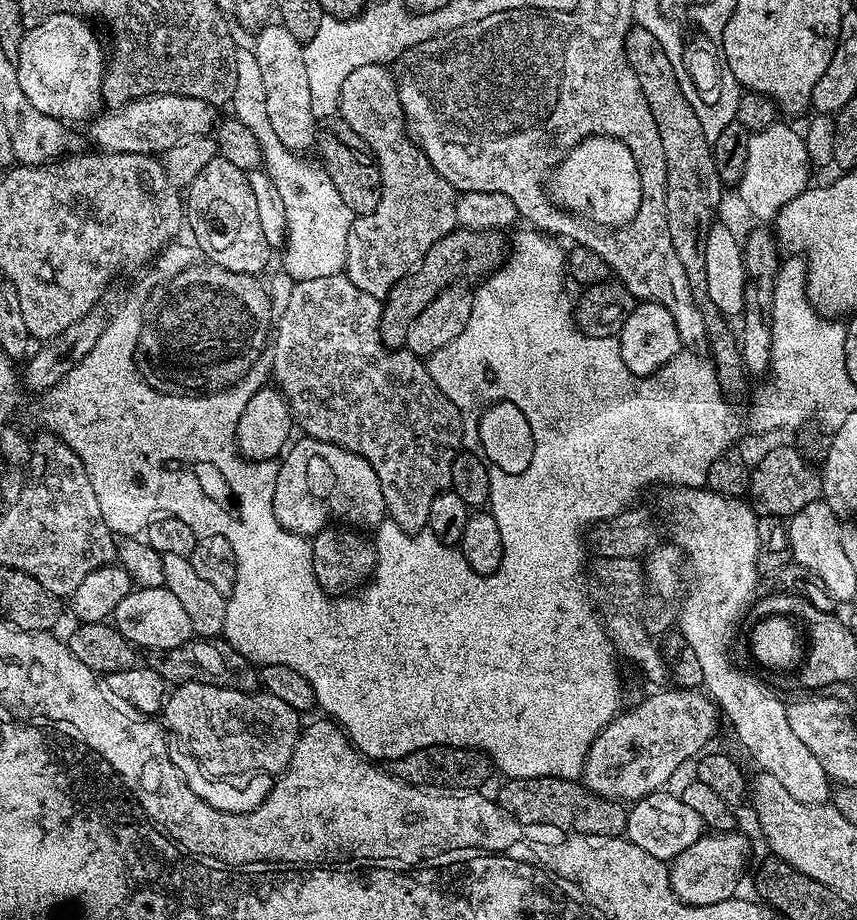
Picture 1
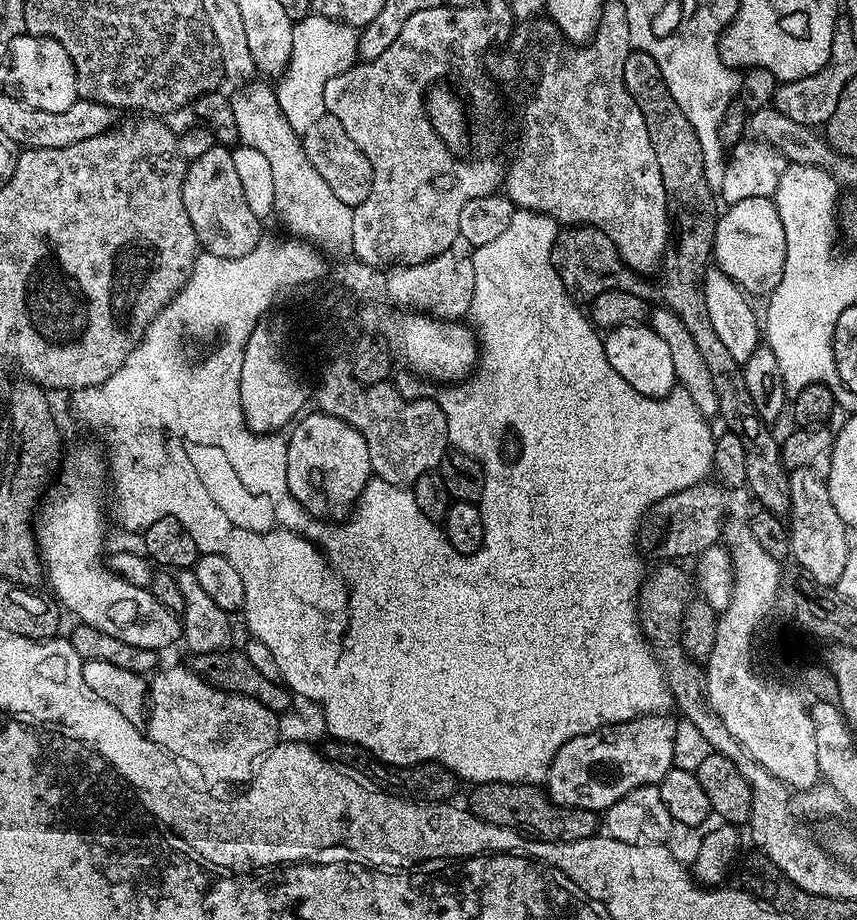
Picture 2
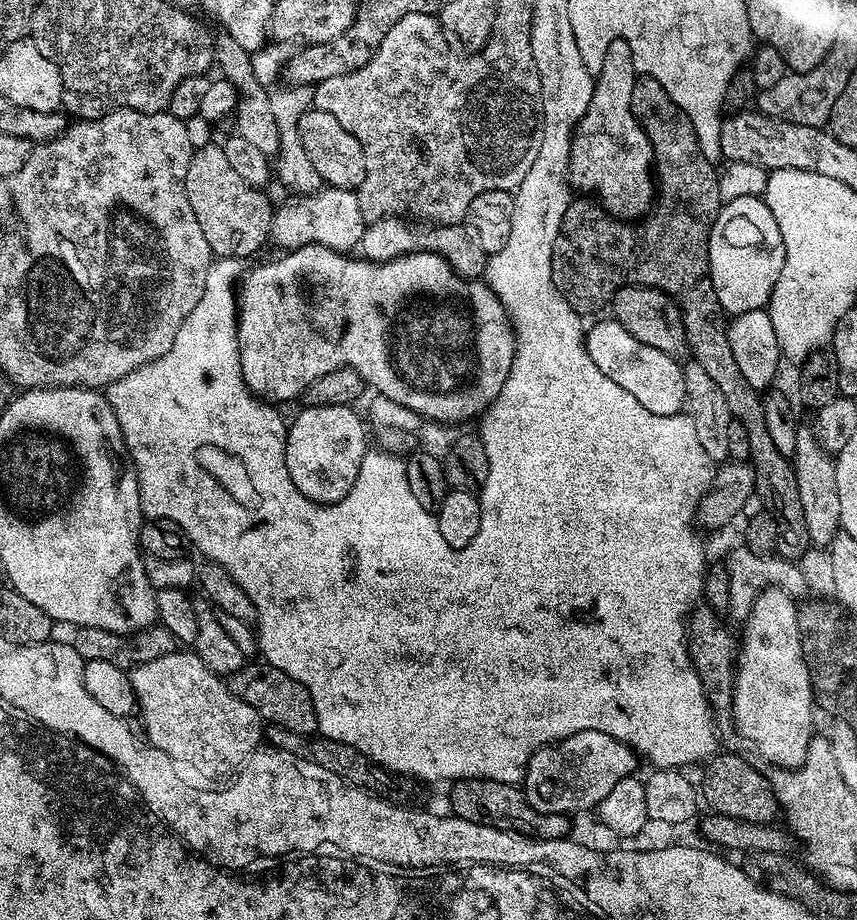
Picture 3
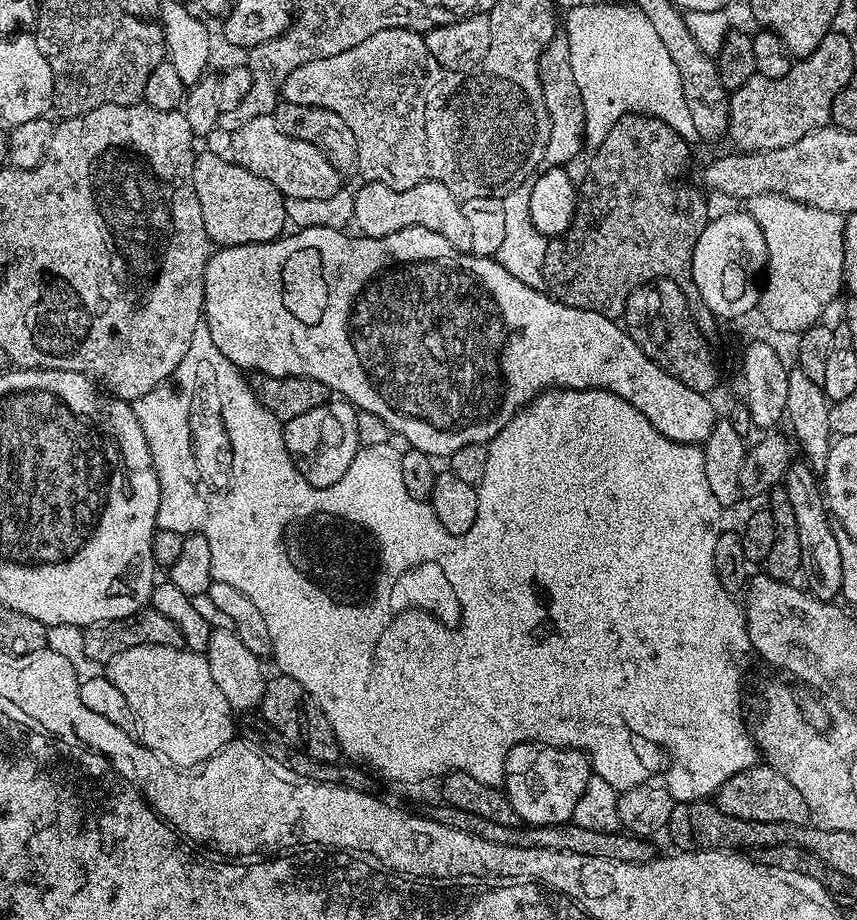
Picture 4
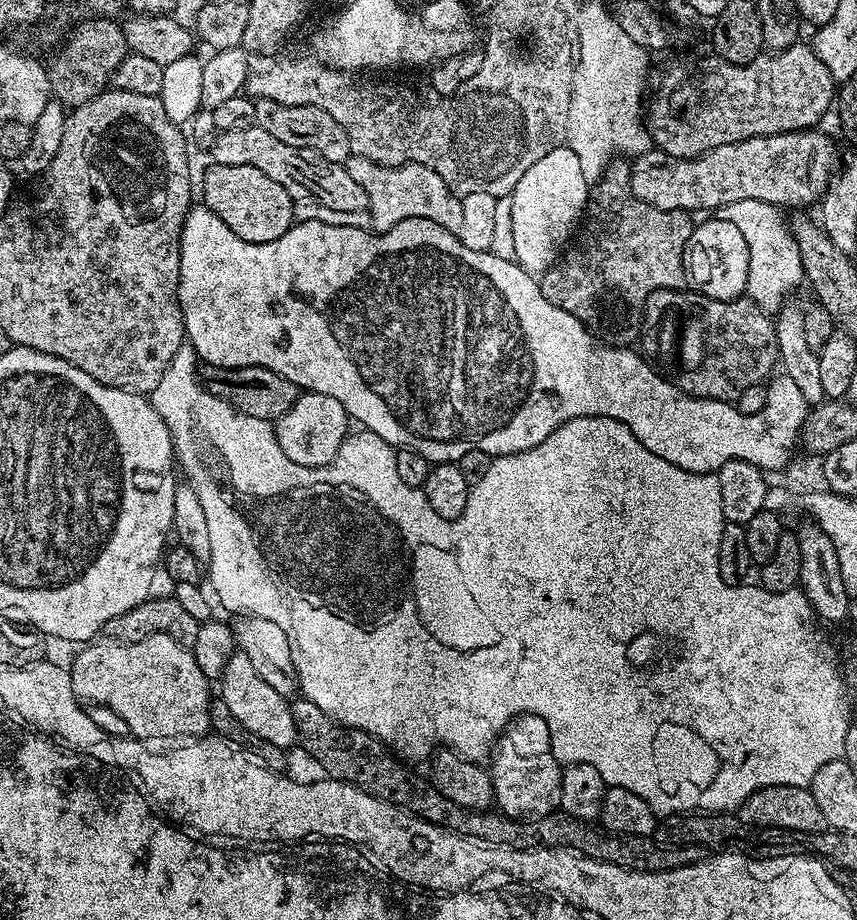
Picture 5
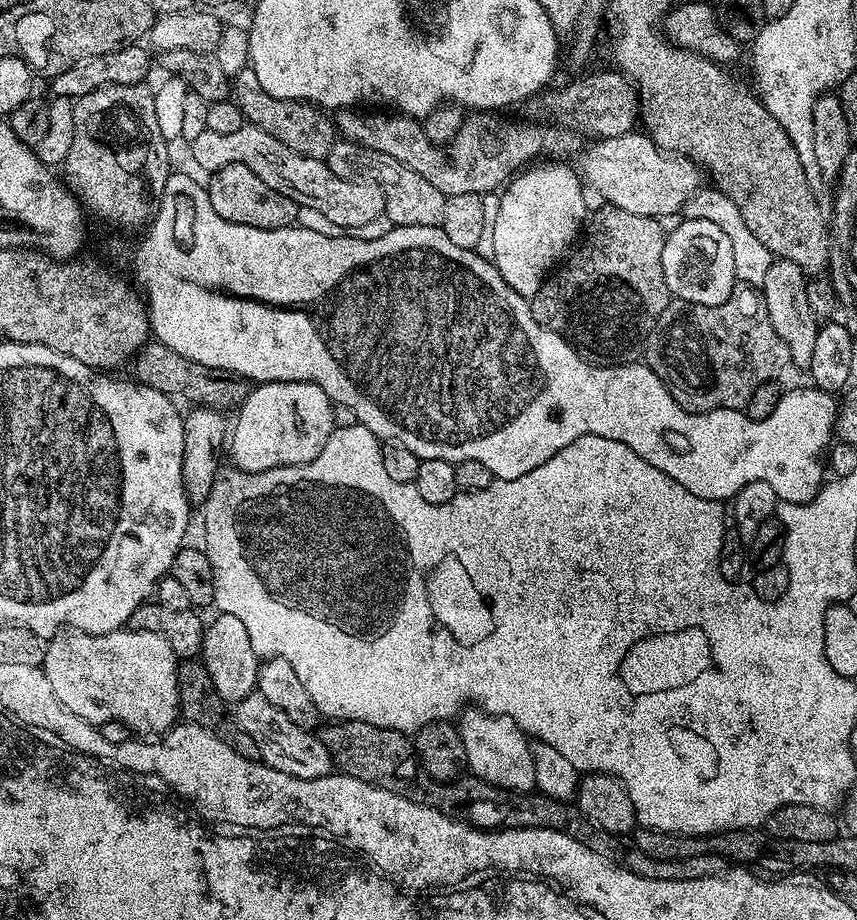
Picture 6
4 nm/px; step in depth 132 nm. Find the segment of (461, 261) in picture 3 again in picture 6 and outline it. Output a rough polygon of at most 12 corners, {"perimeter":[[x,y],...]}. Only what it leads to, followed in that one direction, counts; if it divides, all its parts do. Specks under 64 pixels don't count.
{"perimeter":[[337,139],[334,174],[382,186],[396,226],[437,226],[446,197],[402,162]]}

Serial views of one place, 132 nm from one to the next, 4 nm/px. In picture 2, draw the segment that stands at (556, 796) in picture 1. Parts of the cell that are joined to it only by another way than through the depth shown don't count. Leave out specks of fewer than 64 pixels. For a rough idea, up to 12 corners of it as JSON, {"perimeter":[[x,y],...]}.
{"perimeter":[[477,784],[466,804],[499,828],[553,842],[597,835],[602,820],[559,808],[535,784]]}

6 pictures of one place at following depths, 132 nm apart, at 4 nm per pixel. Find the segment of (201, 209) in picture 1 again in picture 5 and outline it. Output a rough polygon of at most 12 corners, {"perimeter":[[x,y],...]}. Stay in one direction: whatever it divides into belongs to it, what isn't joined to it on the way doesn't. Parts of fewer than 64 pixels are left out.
{"perimeter":[[209,163],[203,207],[238,238],[269,244],[293,198],[254,166]]}

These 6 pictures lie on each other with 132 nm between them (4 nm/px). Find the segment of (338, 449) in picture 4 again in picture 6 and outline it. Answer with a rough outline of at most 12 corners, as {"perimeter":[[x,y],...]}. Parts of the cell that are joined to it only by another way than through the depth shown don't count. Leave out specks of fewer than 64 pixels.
{"perimeter":[[310,382],[257,383],[230,428],[241,472],[309,464],[334,405]]}

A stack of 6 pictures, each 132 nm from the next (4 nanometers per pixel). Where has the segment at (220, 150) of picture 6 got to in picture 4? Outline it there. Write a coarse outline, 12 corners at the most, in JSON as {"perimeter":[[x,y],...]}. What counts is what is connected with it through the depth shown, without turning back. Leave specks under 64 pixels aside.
{"perimeter":[[275,115],[232,132],[237,164],[285,198],[330,198],[342,174],[278,130]]}

